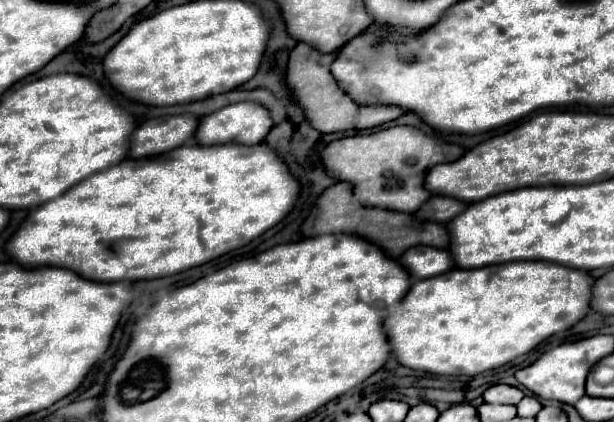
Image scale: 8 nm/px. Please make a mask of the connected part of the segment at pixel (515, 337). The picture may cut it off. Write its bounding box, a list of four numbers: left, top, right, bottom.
[385,260,593,376]

